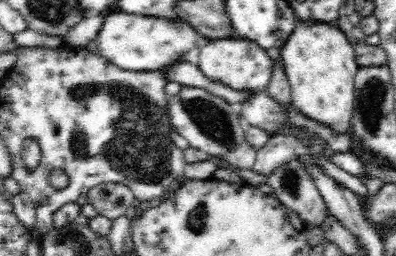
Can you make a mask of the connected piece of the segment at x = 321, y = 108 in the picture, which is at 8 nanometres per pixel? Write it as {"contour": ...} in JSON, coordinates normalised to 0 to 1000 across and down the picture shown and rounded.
{"contour":[[[758,78],[730,152],[702,191],[682,191],[687,230],[710,230],[725,289],[737,410],[785,469],[856,535],[891,527],[896,297],[904,270],[896,195],[851,102]]]}

